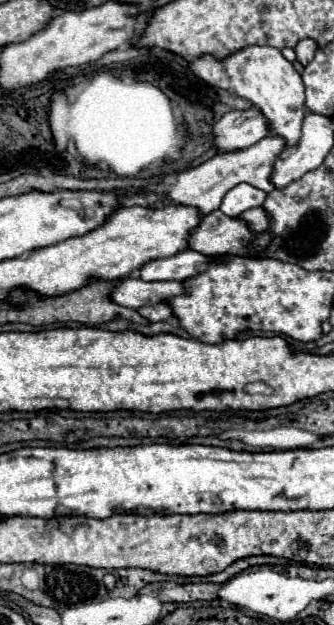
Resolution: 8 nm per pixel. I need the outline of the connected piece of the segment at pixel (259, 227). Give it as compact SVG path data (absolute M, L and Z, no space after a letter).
M252 208L250 212L244 212L240 218L250 220L250 228L254 228L254 232L266 230L266 212L262 212L262 208Z

